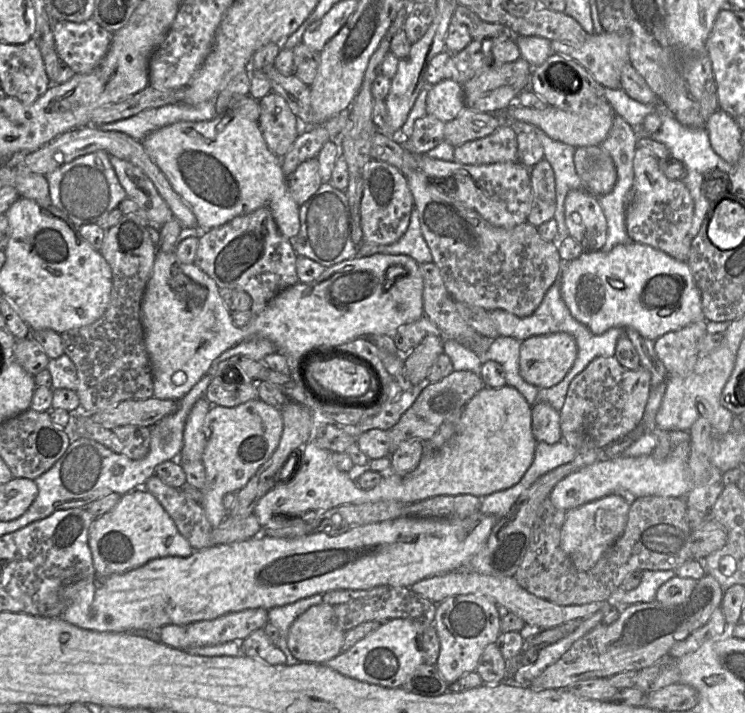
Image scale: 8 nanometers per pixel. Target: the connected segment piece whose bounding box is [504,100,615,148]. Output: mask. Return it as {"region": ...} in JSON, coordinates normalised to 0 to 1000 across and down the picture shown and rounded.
{"region":[[[811,140],[799,147],[783,147],[774,156],[753,154],[738,147],[730,153],[717,153],[698,149],[690,143],[678,153],[677,161],[689,170],[711,173],[726,181],[738,194],[774,208],[805,203],[820,181],[826,160],[815,140]]]}

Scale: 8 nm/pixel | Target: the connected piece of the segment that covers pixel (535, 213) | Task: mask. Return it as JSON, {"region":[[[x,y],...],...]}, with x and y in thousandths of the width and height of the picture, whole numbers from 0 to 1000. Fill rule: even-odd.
{"region":[[[729,222],[710,237],[714,288],[707,310],[718,318],[741,307],[745,297],[745,254],[738,230]]]}

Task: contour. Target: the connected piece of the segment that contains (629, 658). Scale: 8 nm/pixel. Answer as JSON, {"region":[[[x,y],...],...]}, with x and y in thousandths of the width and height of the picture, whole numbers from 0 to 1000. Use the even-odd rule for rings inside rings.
{"region":[[[948,804],[936,815],[926,836],[911,849],[894,849],[879,842],[842,850],[827,871],[801,877],[772,899],[749,927],[705,961],[719,968],[762,965],[779,954],[816,951],[834,942],[868,937],[897,919],[907,900],[944,878],[968,850],[970,830],[965,816]]]}

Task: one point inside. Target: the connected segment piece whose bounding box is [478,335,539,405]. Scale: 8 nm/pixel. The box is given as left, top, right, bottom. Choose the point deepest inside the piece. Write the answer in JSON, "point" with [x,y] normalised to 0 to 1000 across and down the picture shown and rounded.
{"point":[678,491]}

